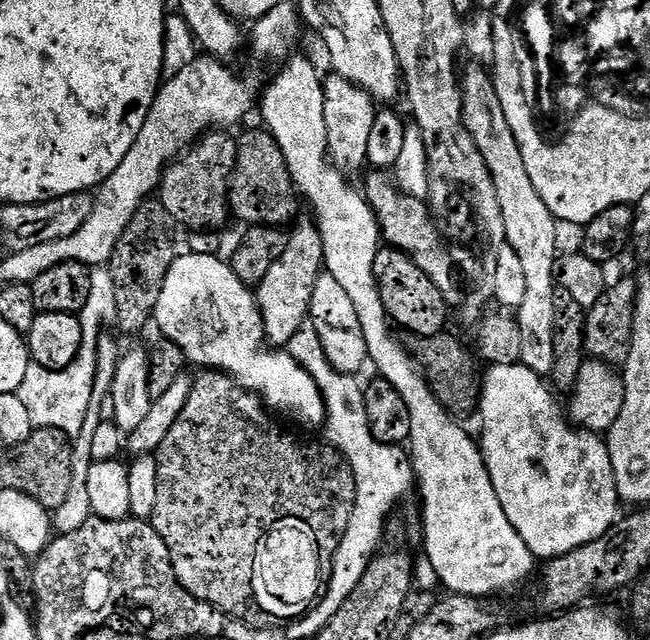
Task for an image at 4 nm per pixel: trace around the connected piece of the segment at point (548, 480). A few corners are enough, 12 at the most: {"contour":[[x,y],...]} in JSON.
{"contour":[[524,364],[482,380],[494,494],[544,562],[613,531],[607,443]]}

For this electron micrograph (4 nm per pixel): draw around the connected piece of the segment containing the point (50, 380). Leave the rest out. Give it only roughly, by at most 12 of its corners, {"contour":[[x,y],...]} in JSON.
{"contour":[[91,271],[78,358],[29,363],[18,393],[36,428],[76,437],[90,410],[96,347],[117,316],[113,276]]}

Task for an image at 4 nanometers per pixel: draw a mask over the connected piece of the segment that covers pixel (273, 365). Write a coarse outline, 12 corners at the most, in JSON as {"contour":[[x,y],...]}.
{"contour":[[177,255],[154,324],[189,365],[325,423],[318,386],[266,347],[231,263]]}

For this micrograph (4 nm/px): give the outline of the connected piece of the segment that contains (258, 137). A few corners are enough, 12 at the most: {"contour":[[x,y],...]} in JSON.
{"contour":[[268,131],[238,136],[231,215],[288,226],[301,201]]}

